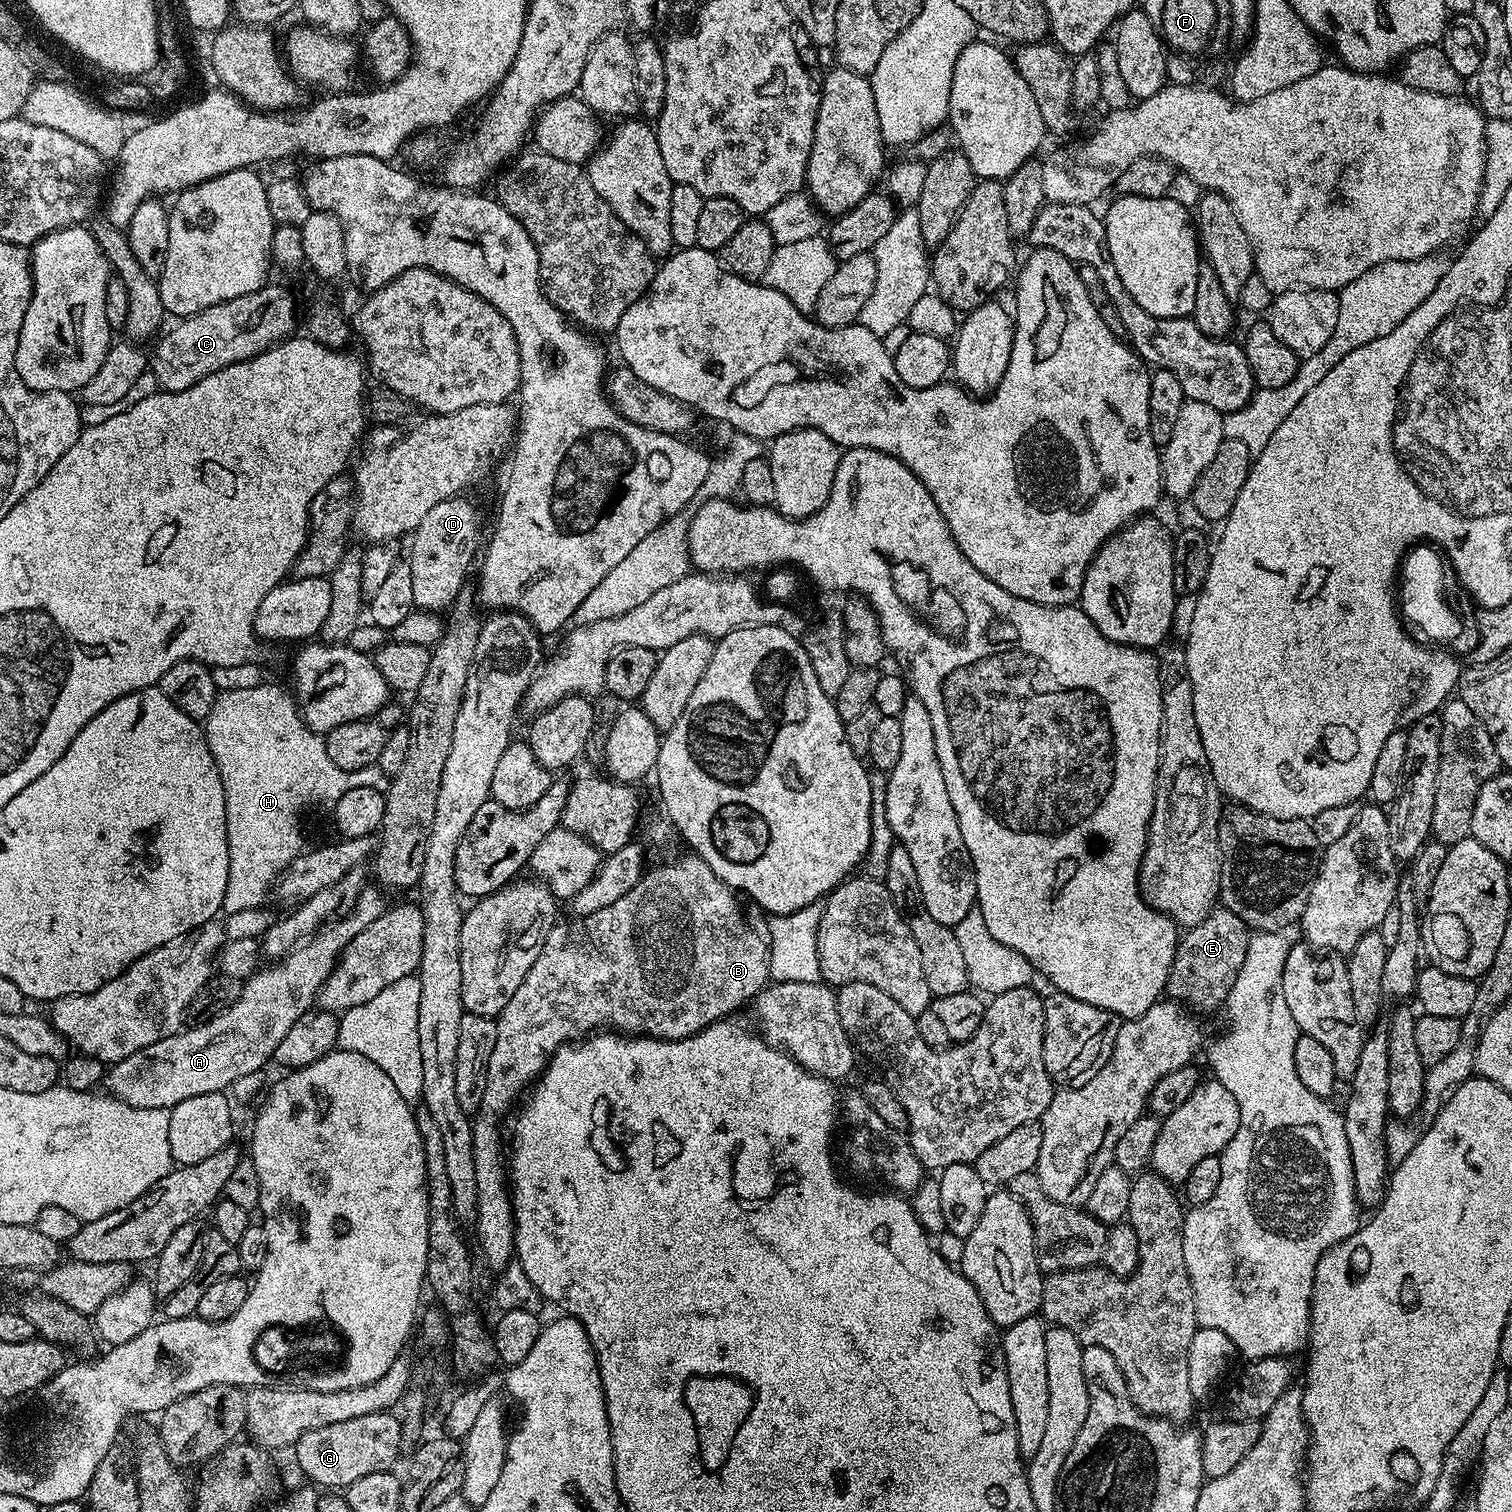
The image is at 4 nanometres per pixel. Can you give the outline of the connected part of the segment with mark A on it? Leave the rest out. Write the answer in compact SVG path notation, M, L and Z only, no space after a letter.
M364 887L351 912L341 915L327 926L313 932L311 936L297 944L288 955L279 957L273 963L276 964L273 968L261 967L251 977L244 980L241 996L228 1009L222 1010L208 1020L193 1023L193 1028L188 1026L170 1038L162 1038L162 1042L154 1042L154 1046L146 1046L142 1050L130 1054L130 1058L115 1061L105 1071L102 1081L103 1091L135 1108L169 1110L178 1106L186 1098L231 1089L246 1074L263 1069L267 1065L267 1060L271 1061L275 1057L278 1042L282 1042L282 1038L286 1038L290 1026L294 1026L294 1022L298 1022L298 1018L302 1018L302 1014L313 1011L322 986L326 982L326 978L330 978L336 963L340 961L346 945L358 934L362 934L362 930L366 930L366 926L370 926L370 922L374 922L374 918L378 918L386 911L383 896L385 893L379 887L376 888Z

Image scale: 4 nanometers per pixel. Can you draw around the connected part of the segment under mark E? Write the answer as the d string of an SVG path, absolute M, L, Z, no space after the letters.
M1223 906L1213 908L1198 926L1187 929L1179 937L1168 975L1167 995L1173 1001L1183 1002L1196 1014L1223 1009L1234 981L1238 979L1238 970L1242 970L1242 962L1246 962L1249 935L1246 922L1242 922L1238 914Z

